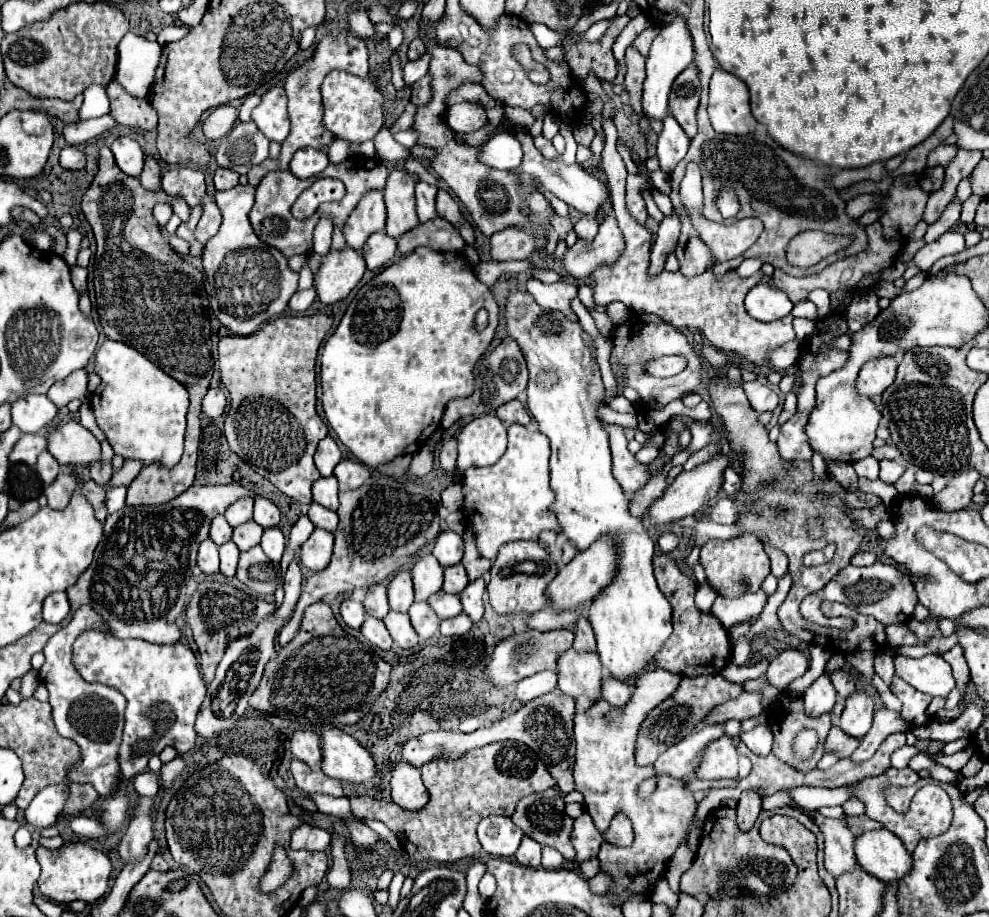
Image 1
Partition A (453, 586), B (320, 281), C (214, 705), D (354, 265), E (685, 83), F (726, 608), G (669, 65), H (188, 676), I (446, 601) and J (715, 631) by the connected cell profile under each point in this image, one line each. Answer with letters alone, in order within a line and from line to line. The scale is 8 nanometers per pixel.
A
B D
C
E
F
G
H
I
J

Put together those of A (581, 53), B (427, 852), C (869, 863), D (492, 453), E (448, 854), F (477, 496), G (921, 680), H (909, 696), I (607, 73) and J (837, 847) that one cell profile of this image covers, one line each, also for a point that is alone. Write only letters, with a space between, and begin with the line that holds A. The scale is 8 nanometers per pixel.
A I
B E
C
D
F
G
H
J

